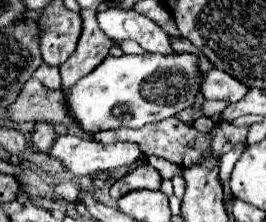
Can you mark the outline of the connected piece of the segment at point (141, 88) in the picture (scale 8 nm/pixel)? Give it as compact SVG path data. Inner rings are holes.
M186 51L172 55L142 53L106 57L66 93L66 103L70 107L70 115L84 127L86 133L120 127L136 129L192 107L200 95L202 83L204 75L200 69L200 59Z

